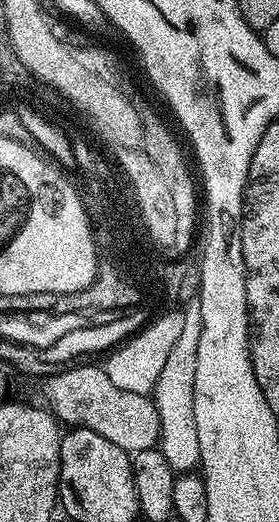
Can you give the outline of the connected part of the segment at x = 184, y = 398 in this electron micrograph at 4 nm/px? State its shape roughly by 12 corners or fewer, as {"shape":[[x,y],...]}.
{"shape":[[182,307],[180,336],[152,399],[158,447],[175,472],[200,463],[194,415],[203,315]]}

